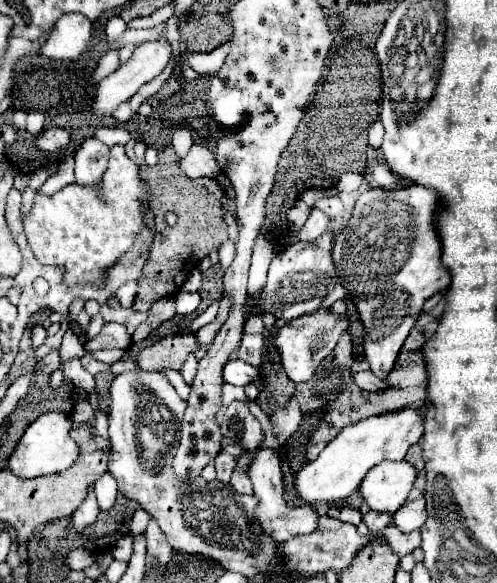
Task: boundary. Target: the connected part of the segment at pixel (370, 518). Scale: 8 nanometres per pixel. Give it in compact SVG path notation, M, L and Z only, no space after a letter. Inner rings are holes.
M368 510L364 516L362 516L362 522L368 526L370 532L380 532L384 530L388 524L390 524L392 516L390 514L382 514L382 512L374 512L374 510Z

